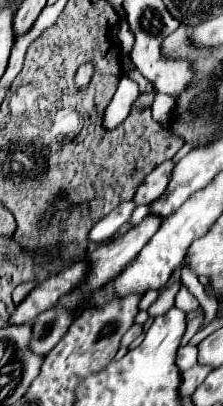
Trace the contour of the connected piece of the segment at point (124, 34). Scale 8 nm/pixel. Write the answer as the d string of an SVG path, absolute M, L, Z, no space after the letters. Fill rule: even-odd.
M127 21L121 23L117 37L119 37L119 43L121 43L121 51L123 51L123 55L129 55L131 49L133 49L135 37L133 37L133 33L131 33L131 29L129 29L129 25L127 25Z

